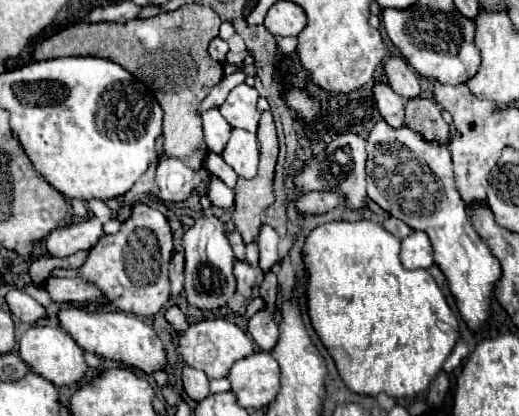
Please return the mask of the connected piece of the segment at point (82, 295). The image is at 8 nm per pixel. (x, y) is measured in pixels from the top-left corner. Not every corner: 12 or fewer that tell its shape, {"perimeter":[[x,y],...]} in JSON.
{"perimeter":[[81,278],[45,280],[53,302],[85,306],[107,298]]}

